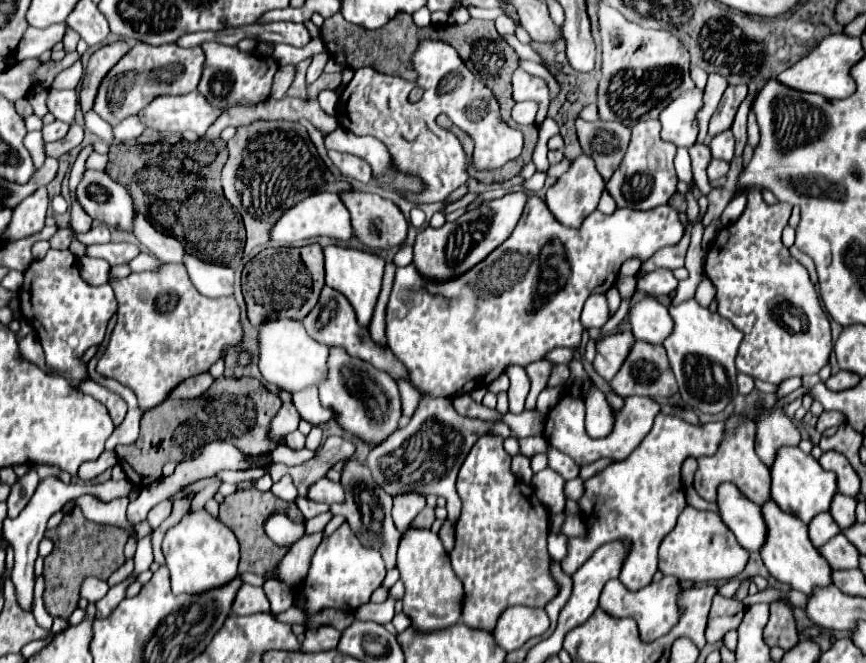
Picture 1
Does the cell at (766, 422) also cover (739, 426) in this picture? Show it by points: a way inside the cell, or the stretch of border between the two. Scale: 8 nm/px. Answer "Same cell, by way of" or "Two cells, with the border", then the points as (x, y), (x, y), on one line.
Two cells, with the border (754, 419), (757, 427), (755, 450), (758, 454), (758, 457), (762, 460), (762, 463), (764, 463), (766, 467), (770, 468)

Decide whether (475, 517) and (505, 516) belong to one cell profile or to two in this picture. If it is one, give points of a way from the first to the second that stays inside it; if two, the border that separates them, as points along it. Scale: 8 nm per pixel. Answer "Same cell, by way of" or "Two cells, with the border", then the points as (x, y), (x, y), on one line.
Same cell, by way of (490, 520)

